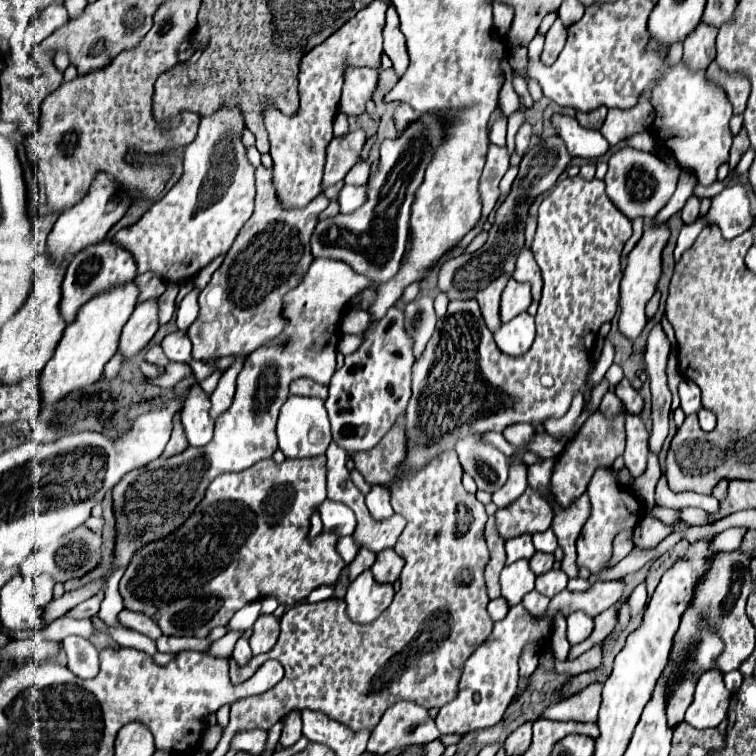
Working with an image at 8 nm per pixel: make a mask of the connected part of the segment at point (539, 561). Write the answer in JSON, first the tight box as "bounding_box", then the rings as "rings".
{"bounding_box":[529,553,553,575],"rings":[[[535,553],[531,559],[529,559],[529,567],[535,575],[543,575],[547,571],[551,571],[553,567],[553,555],[545,555],[545,553]]]}

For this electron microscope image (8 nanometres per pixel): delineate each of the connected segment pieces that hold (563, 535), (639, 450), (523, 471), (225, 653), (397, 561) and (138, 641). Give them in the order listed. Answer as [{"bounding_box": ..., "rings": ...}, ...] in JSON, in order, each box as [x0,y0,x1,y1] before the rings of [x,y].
[{"bounding_box":[551,495,591,569],"rings":[[[581,495],[581,499],[577,499],[577,503],[573,503],[573,507],[569,509],[561,509],[555,505],[555,519],[551,527],[557,535],[559,547],[565,553],[561,561],[561,569],[577,569],[575,541],[577,535],[581,533],[581,527],[585,525],[585,519],[589,517],[589,511],[591,511],[591,503],[587,495]]]},{"bounding_box":[625,415,649,479],"rings":[[[627,415],[627,447],[625,447],[625,467],[629,475],[637,479],[647,469],[647,439],[649,433],[639,415]]]},{"bounding_box":[493,461,527,509],"rings":[[[515,461],[515,463],[511,463],[507,483],[499,491],[493,493],[493,503],[499,509],[503,509],[503,507],[511,505],[525,489],[527,489],[527,467],[519,461]]]},{"bounding_box":[207,631,243,657],"rings":[[[230,631],[221,639],[214,641],[207,651],[207,654],[213,657],[229,657],[232,655],[234,645],[237,640],[243,635],[243,631]]]},{"bounding_box":[371,549,403,585],"rings":[[[391,549],[391,551],[377,553],[377,561],[373,563],[371,573],[373,573],[373,579],[377,583],[393,585],[399,579],[401,569],[403,569],[403,559]]]},{"bounding_box":[107,627,157,655],"rings":[[[107,627],[108,633],[119,647],[135,649],[135,651],[141,651],[141,653],[147,653],[147,655],[157,653],[155,641],[151,641],[149,637],[145,637],[141,633],[135,633],[135,631],[129,631],[125,627]]]}]

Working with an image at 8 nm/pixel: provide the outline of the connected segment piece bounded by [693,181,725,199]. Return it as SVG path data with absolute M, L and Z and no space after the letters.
M723 181L723 183L713 183L711 187L703 187L703 185L699 185L699 187L693 189L693 195L699 197L699 199L703 199L703 197L711 199L711 197L715 197L723 187L725 187L725 181Z

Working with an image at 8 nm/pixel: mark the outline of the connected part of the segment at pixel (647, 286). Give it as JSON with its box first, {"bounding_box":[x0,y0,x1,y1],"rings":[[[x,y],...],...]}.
{"bounding_box":[619,225,669,339],"rings":[[[655,225],[655,227],[645,227],[643,237],[635,245],[635,249],[627,257],[627,265],[623,271],[623,281],[621,281],[621,317],[619,317],[619,329],[625,337],[635,339],[641,335],[647,319],[645,319],[645,305],[653,297],[657,289],[657,281],[663,271],[661,263],[661,253],[663,247],[669,241],[669,227],[667,225]]]}

